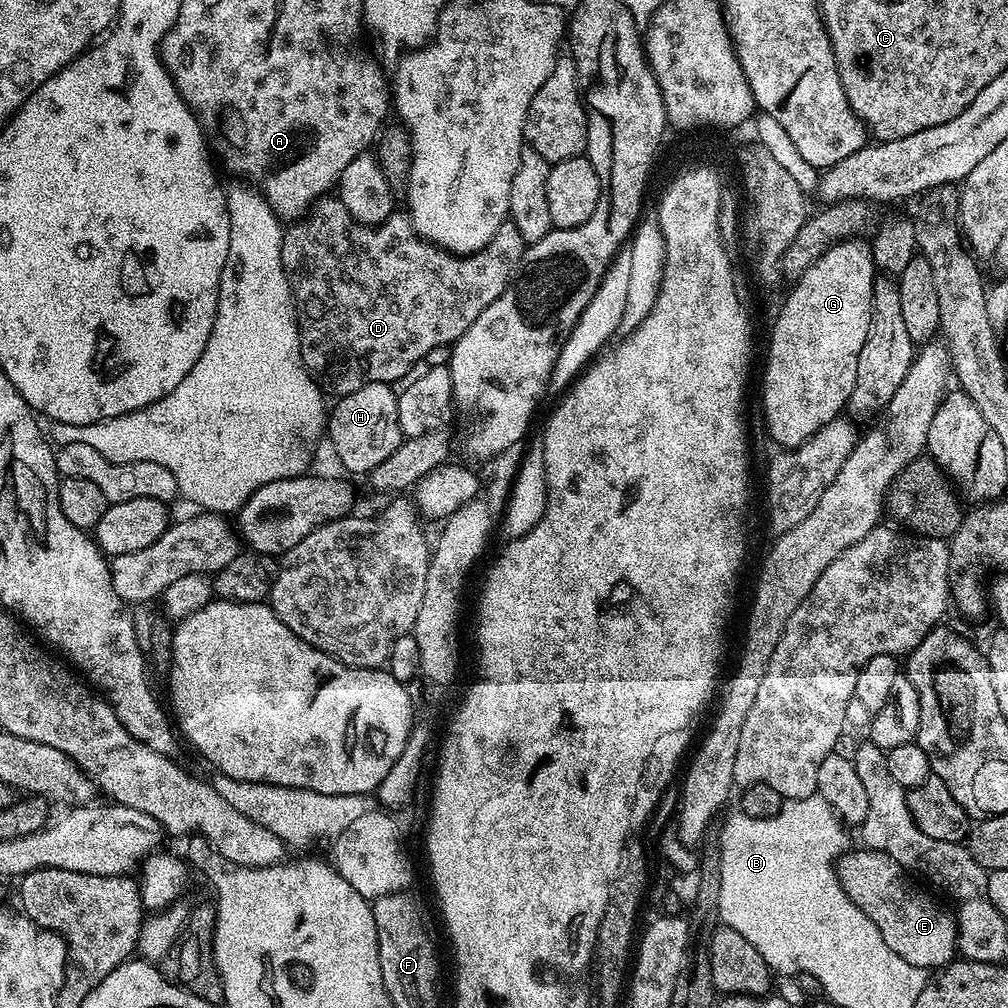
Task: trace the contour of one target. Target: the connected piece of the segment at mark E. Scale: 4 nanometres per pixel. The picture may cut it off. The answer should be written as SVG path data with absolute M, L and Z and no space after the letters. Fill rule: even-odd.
M863 846L857 848L857 852L845 851L837 859L836 877L850 902L854 902L854 906L878 926L882 942L886 942L898 958L906 958L906 962L925 970L939 970L957 959L958 924L953 913L951 916L930 893L923 892L906 869L894 862L894 858Z

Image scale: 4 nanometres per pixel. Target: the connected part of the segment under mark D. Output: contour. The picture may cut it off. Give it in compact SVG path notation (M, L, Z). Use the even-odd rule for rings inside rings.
M338 198L317 200L307 213L306 218L293 223L285 231L284 241L280 247L282 250L282 266L286 270L289 282L292 284L292 298L296 301L296 322L300 326L300 357L305 368L312 373L313 377L325 389L333 388L336 394L353 392L370 382L395 385L396 380L401 379L400 381L403 381L409 375L407 372L423 356L430 355L435 348L440 348L443 344L445 346L455 344L459 336L466 334L466 330L474 322L474 318L478 318L478 314L482 314L482 310L486 310L486 306L490 306L490 302L494 302L494 298L498 298L504 293L506 286L516 274L516 267L520 264L525 247L522 234L518 234L518 230L511 222L505 222L498 230L498 234L494 234L494 238L490 238L490 242L485 248L479 248L477 252L467 254L453 254L423 240L412 229L412 219L403 211L393 211L392 215L387 216L381 224L369 226L358 223L350 214L350 210L346 210L346 206Z

